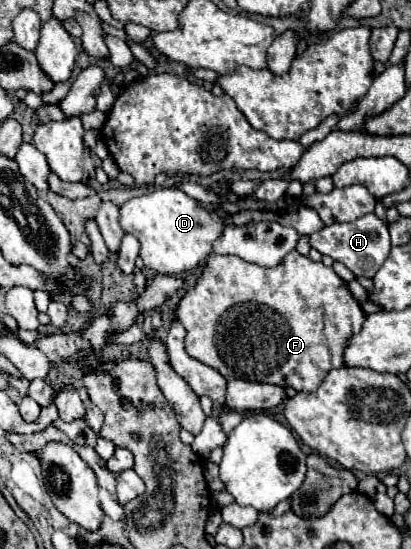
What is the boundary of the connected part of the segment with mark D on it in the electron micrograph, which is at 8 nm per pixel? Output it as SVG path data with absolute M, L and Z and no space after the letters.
M157 188L155 192L127 200L119 210L121 228L141 242L139 256L145 268L159 274L179 274L195 268L211 254L213 240L223 232L223 224L219 224L211 212L203 212L197 200L179 188Z

